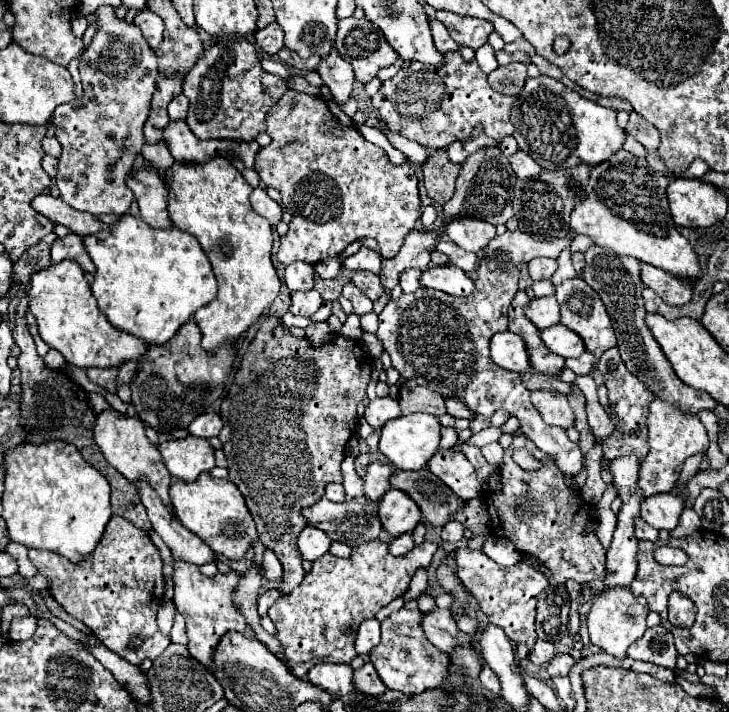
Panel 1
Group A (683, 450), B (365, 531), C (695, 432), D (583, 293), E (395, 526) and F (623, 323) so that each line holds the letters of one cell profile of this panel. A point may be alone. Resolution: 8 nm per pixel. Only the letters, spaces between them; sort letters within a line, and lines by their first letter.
A C
B
D
E
F

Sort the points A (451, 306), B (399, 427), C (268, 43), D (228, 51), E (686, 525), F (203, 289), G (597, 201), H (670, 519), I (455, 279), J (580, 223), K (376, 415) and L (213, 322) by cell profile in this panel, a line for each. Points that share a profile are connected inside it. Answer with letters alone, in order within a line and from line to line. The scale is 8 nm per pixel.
A
B
C
D
E
F
G J
H
I
K
L

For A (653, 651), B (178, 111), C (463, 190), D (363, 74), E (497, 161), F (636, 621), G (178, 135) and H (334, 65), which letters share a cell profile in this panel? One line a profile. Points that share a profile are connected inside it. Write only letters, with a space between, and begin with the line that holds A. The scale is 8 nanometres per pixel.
A
B
C E
D
F
G
H

